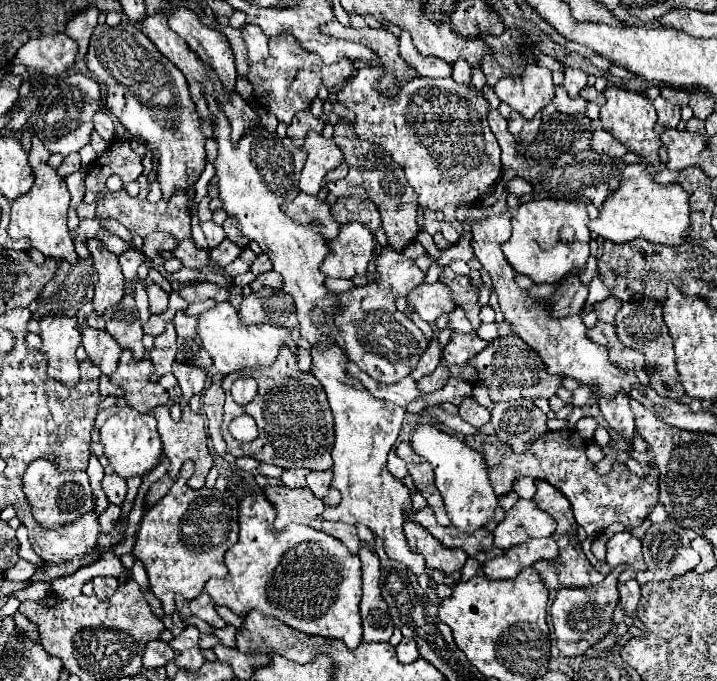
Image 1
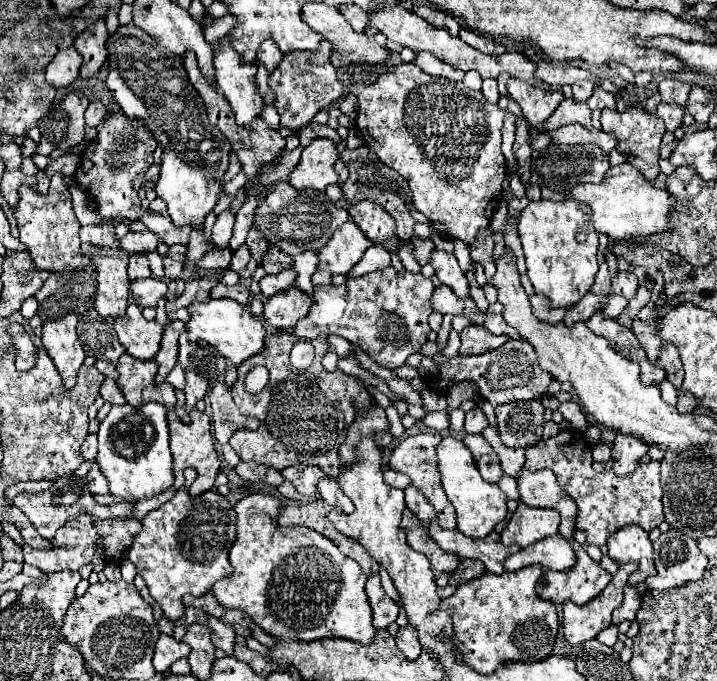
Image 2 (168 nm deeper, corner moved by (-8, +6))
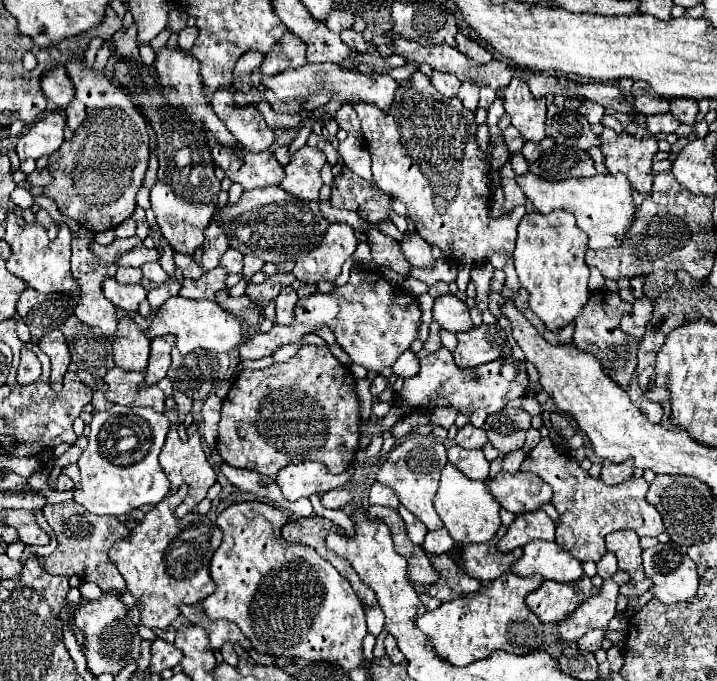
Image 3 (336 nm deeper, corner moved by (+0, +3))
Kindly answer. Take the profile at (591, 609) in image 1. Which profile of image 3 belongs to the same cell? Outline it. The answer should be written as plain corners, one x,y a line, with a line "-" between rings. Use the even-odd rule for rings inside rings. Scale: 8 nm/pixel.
617,571
613,577
605,579
601,585
601,593
587,599
579,605
571,617
559,623
559,635
565,641
577,641
589,629
607,629
607,623
615,617
619,585
629,581
629,573

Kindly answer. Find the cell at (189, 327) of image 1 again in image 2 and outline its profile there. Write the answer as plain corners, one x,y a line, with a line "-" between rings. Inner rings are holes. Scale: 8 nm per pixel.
187,332
179,338
179,364
183,370
193,370
199,376
203,376
207,382
223,382
227,372
227,360
221,354
215,354
215,350
195,348
187,340

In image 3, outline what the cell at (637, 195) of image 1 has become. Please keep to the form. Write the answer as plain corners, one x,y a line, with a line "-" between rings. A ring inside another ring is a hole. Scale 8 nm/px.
533,173
517,177
517,183
521,185
523,193
533,201
535,209
539,213
551,213
553,209
565,209
571,211
577,219
577,227
587,233
589,247
591,249
607,249
619,245
631,229
631,223
635,219
637,207
633,205
631,195
631,183
627,175
593,175
589,179
567,179
567,181
545,181
541,177
535,177

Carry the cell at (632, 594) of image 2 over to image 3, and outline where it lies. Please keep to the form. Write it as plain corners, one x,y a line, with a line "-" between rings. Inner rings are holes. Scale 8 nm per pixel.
593,629
593,631
589,631
587,635
583,635
583,637
577,641
577,645
579,645
581,649
597,651
597,649
601,647
603,639
605,639
605,631
601,631
601,629

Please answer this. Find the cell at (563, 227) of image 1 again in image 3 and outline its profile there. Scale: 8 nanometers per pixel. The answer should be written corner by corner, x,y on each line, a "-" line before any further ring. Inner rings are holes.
539,211
527,213
517,231
519,235
513,259
521,287
529,291
529,307
547,329
557,331
575,321
579,309
589,297
589,267
585,263
587,235
575,225
571,211
553,211
547,215

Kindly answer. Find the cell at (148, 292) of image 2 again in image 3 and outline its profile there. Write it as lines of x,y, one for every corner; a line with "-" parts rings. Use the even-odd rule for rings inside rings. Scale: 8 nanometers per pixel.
109,279
103,283
105,297
119,309
135,313
139,303
147,297
147,291
143,285
119,285
115,279

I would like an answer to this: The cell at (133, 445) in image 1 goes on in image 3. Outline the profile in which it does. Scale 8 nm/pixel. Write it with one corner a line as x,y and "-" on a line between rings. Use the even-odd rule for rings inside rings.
113,405
111,411
95,413
89,445
77,461
81,469
81,483
75,487
75,501
95,515
121,515
141,505
157,505
163,501
169,493
169,481
157,457
169,425
169,419
151,407
129,409

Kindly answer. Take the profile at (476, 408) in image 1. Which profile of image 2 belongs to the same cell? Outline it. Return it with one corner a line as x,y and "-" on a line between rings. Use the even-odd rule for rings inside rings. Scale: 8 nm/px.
473,408
467,412
465,416
465,432
467,434
481,434
487,428
487,418
483,414
483,410

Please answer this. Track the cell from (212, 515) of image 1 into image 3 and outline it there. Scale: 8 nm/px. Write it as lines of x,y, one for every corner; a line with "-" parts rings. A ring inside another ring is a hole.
163,499
125,539
119,539
109,549
111,561
139,603
143,625
149,629
167,629
179,615
181,603
199,603
217,589
209,571
209,557
221,545
221,539
221,529
207,515
191,511
179,519
167,499

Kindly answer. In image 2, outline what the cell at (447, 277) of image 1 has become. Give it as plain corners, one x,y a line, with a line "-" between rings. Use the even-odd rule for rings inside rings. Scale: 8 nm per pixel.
433,250
433,252
431,252
429,264
435,268
435,276
439,278
441,284
449,286
459,298
467,298
467,296
469,296
467,278
465,278
463,270
459,268
457,258
455,258
453,254

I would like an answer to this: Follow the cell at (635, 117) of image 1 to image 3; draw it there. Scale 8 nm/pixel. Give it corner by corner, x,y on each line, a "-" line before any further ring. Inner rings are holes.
605,127
599,149
605,155
605,165
611,173
625,173
639,193
647,193
653,185
653,155
657,151
655,139
639,139
629,133
615,133

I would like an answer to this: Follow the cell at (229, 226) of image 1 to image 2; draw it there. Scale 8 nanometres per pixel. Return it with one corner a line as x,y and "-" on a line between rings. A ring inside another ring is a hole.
253,226
250,228
245,244
248,246
249,250
251,250
251,254
253,254
253,258
257,260
257,264
261,264
261,260
263,260
263,254
267,252
267,242
265,242
265,238
263,238
263,234
258,230
255,230

